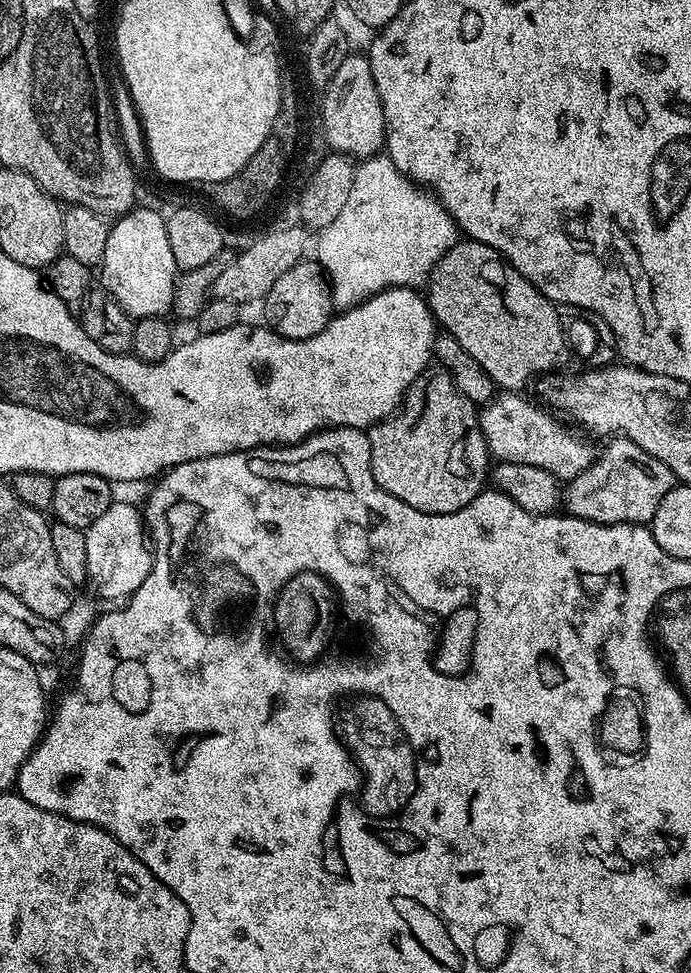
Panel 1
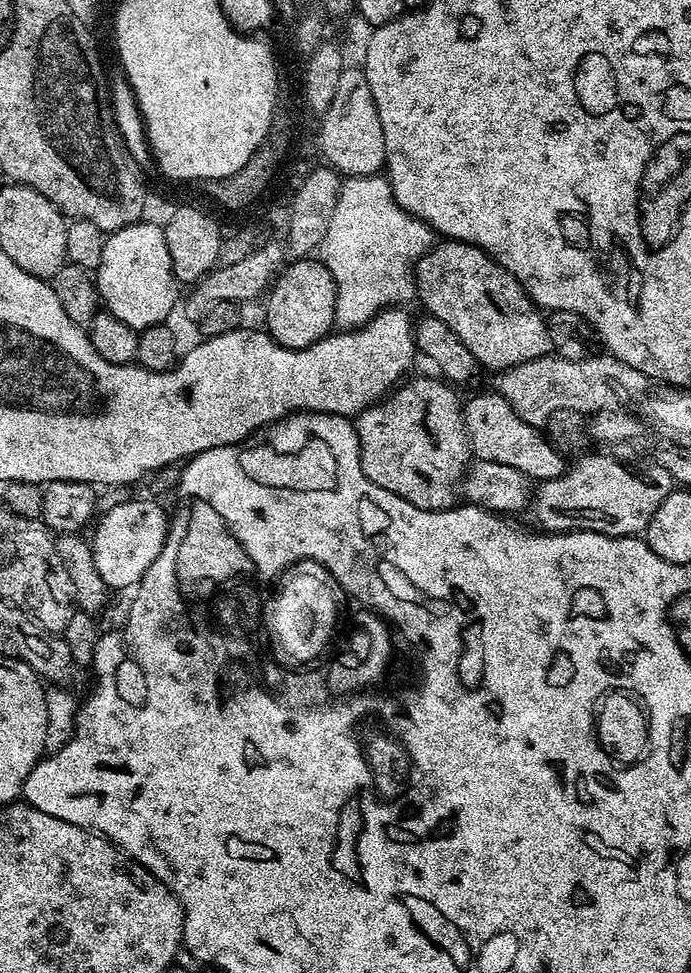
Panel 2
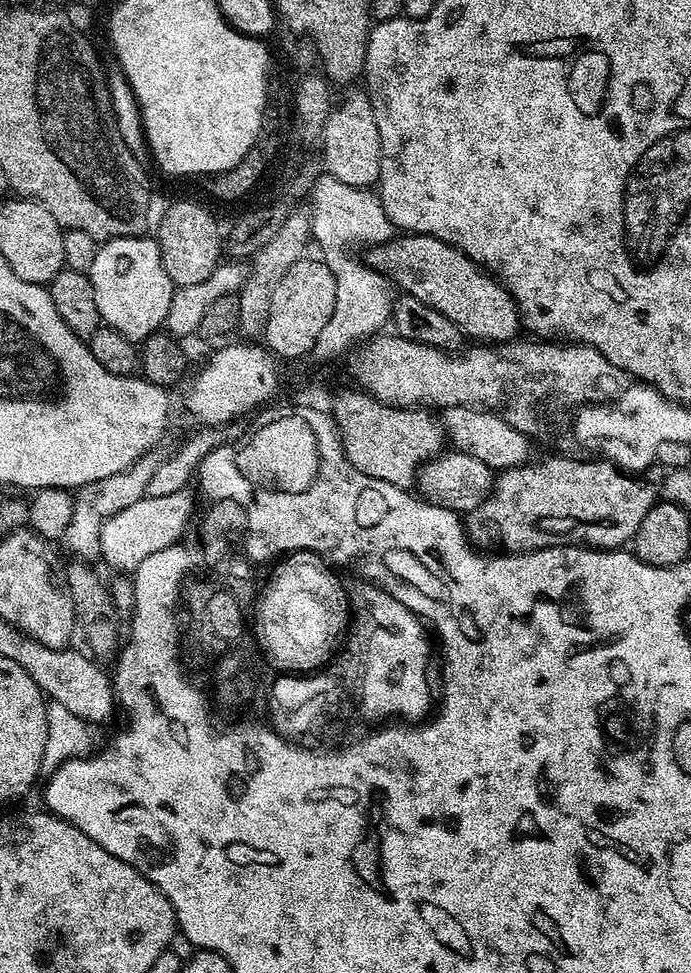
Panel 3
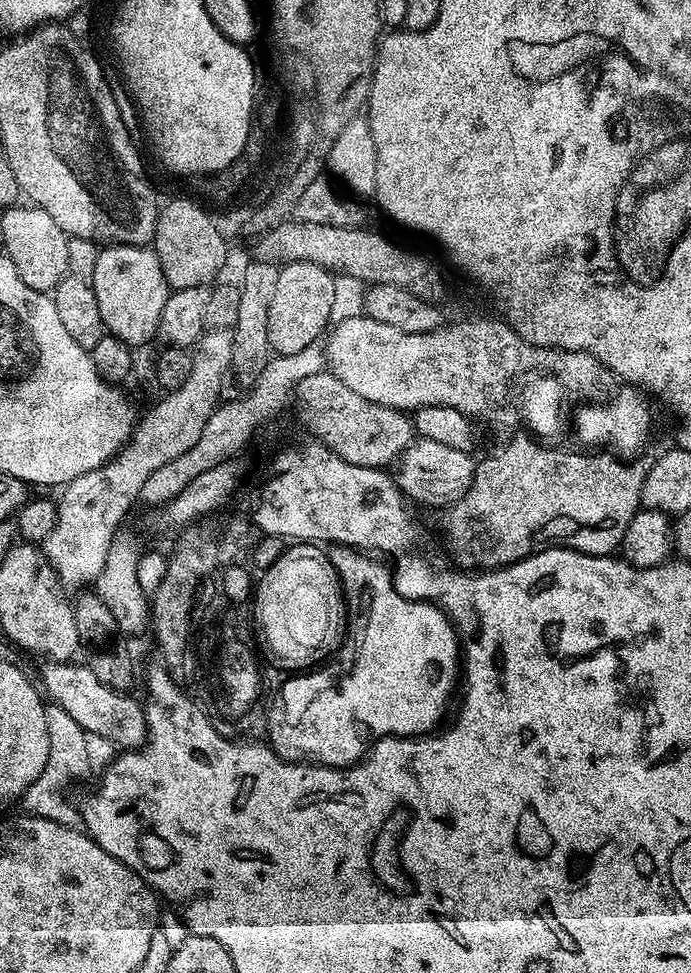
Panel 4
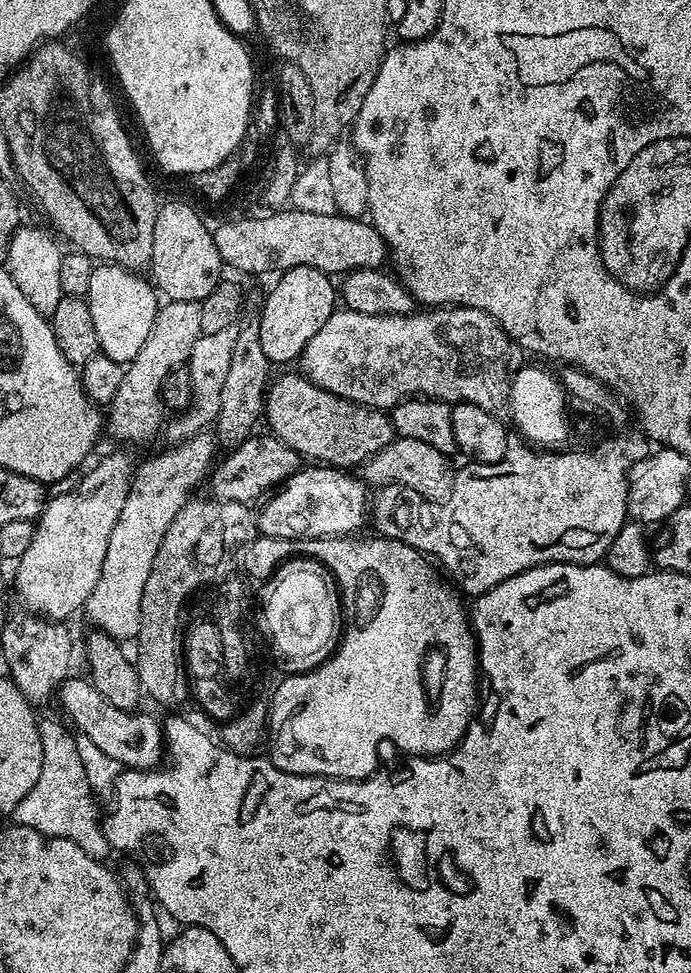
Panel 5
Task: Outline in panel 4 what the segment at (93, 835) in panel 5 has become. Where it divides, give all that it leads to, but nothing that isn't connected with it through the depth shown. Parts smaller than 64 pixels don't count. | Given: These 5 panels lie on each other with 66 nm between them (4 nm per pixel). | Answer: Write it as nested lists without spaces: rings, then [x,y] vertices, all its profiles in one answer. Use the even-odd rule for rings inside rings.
[[[54,703],[45,705],[44,713],[46,714],[46,732],[49,735],[49,757],[46,758],[46,766],[43,767],[42,774],[24,792],[20,804],[24,806],[25,813],[72,826],[77,823],[78,812],[74,806],[72,808],[65,797],[64,786],[68,785],[72,778],[89,773],[83,741],[85,732],[78,726],[78,722],[66,713],[66,710],[62,710]]]

